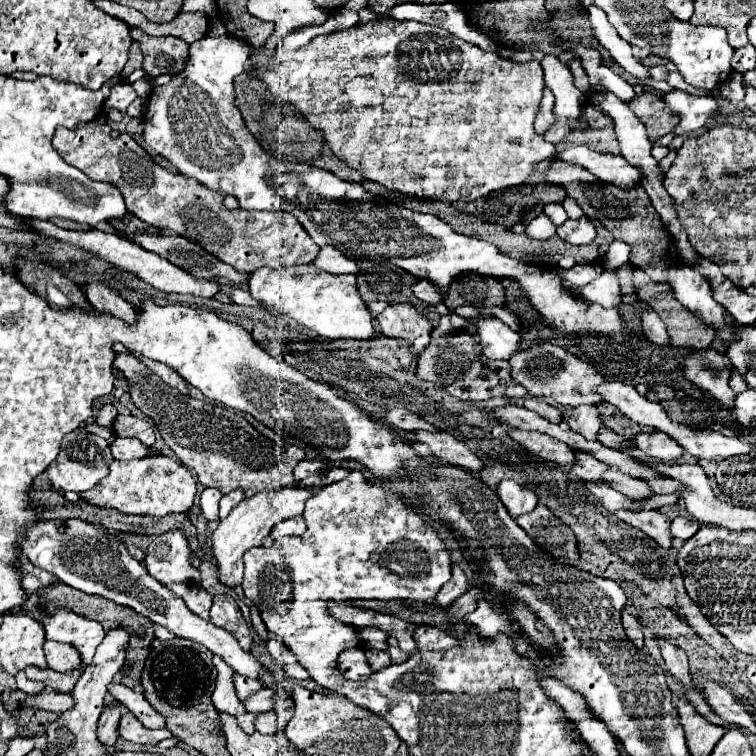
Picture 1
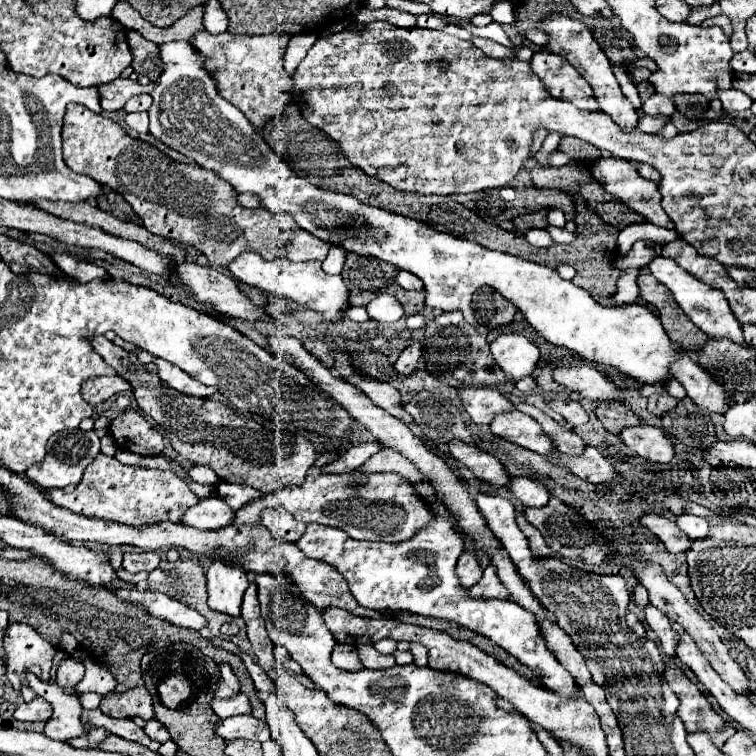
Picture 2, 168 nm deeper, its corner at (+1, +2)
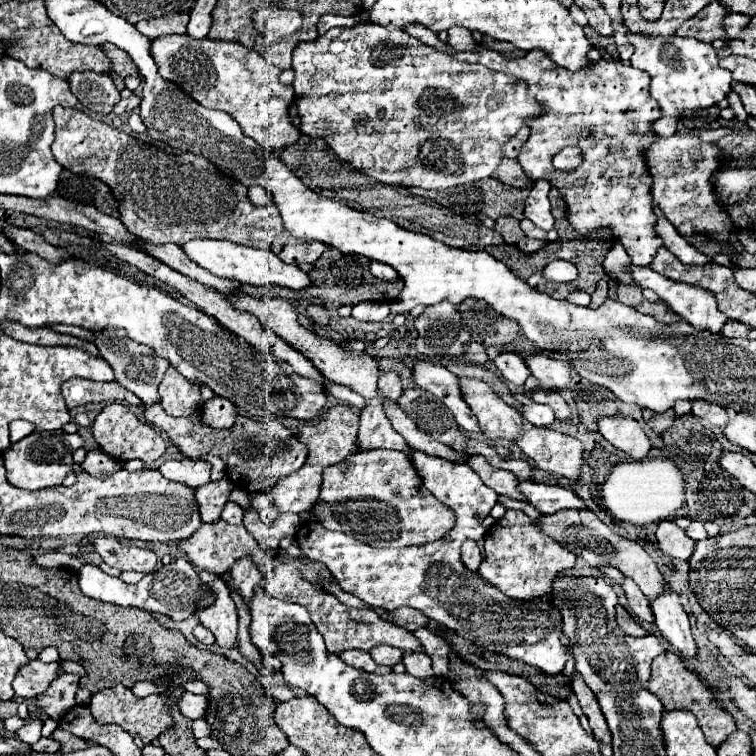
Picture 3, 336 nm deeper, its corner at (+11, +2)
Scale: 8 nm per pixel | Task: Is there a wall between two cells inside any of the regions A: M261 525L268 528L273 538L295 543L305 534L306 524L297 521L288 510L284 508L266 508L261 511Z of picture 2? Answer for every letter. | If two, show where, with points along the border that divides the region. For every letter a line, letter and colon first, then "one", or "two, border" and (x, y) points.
A: one

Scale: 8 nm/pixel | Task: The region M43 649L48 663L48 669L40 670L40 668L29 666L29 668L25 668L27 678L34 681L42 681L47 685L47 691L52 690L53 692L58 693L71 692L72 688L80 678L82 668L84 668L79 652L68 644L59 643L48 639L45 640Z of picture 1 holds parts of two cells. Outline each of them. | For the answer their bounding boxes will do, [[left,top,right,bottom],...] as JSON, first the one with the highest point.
[[43,640,84,673],[25,666,82,693]]

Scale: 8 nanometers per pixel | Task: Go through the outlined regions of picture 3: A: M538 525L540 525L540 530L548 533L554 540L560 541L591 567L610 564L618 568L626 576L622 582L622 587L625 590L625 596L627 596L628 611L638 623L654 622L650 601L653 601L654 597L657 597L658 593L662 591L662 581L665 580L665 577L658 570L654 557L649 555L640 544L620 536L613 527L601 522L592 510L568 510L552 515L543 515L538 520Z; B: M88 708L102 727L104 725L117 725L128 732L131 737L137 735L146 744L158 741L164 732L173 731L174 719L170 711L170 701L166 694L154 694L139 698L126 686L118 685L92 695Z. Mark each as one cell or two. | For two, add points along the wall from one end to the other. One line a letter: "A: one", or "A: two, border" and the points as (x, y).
A: two, border (626, 577), (634, 582), (649, 601)
B: one

